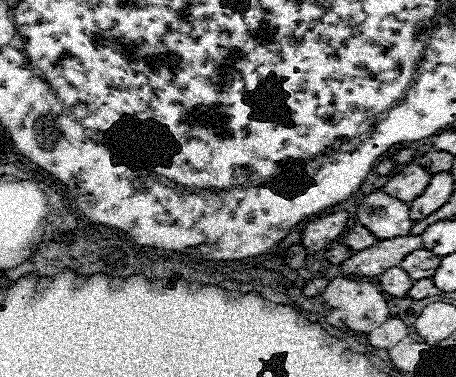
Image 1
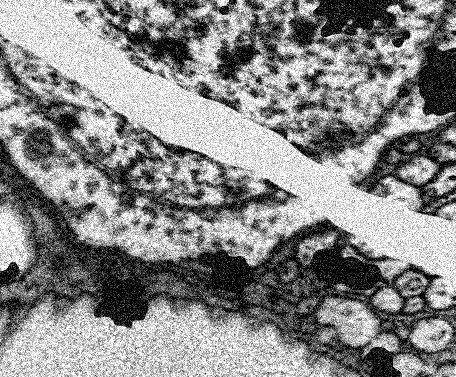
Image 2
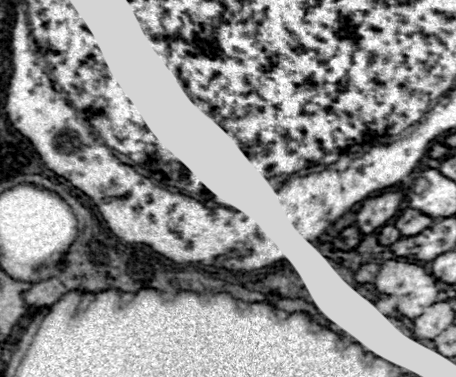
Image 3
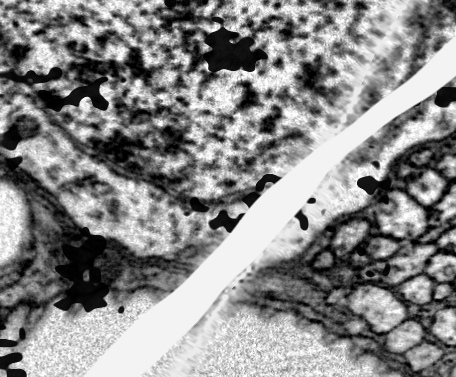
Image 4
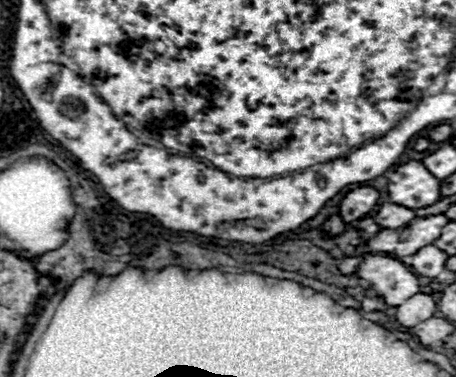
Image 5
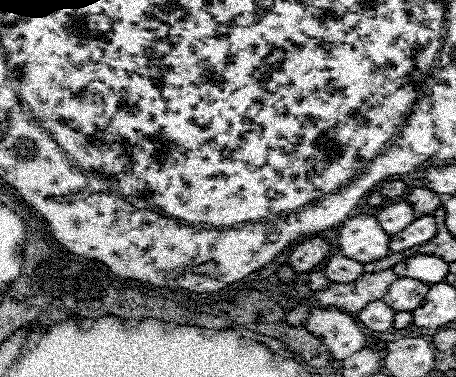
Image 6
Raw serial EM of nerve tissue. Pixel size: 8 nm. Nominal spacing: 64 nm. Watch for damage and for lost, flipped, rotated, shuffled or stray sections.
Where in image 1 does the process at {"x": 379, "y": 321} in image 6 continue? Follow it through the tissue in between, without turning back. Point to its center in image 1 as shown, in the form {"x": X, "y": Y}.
{"x": 395, "y": 282}

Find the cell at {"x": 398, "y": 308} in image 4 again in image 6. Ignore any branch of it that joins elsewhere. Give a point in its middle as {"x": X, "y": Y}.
{"x": 343, "y": 337}

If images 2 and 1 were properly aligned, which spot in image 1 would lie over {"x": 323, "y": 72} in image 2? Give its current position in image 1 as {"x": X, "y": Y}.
{"x": 317, "y": 82}

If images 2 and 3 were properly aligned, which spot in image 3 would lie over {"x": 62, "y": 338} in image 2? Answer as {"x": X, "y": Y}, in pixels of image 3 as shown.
{"x": 95, "y": 327}

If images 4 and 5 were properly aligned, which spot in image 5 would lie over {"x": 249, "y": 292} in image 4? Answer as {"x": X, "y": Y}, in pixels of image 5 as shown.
{"x": 259, "y": 258}

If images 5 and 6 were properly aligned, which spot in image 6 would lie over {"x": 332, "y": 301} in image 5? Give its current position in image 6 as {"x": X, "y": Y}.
{"x": 276, "y": 351}

